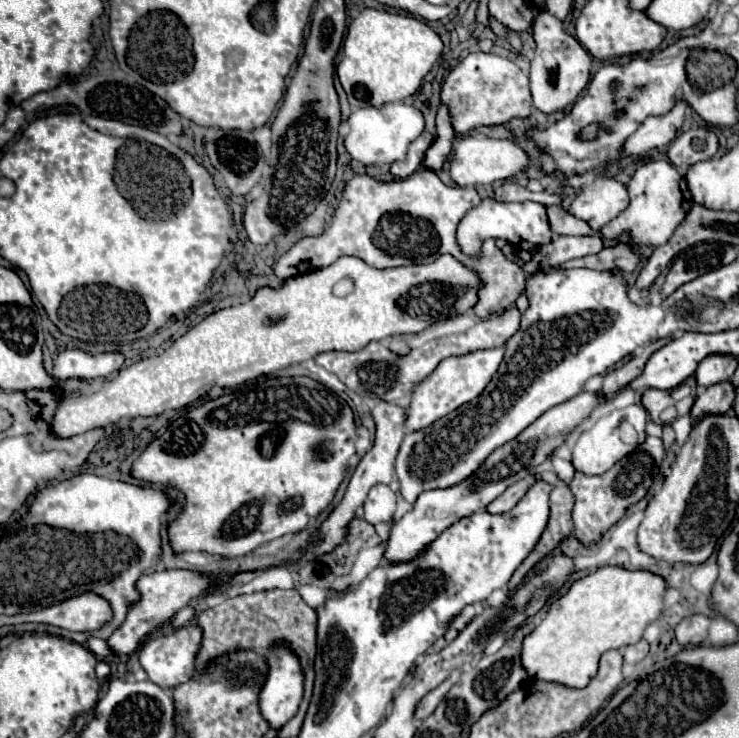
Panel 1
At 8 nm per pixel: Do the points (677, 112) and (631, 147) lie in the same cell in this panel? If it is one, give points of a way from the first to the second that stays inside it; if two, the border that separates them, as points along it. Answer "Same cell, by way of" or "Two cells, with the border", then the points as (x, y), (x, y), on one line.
Same cell, by way of (656, 132)

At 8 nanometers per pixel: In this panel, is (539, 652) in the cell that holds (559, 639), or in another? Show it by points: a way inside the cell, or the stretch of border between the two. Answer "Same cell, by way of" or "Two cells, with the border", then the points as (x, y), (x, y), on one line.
Same cell, by way of (547, 641)

